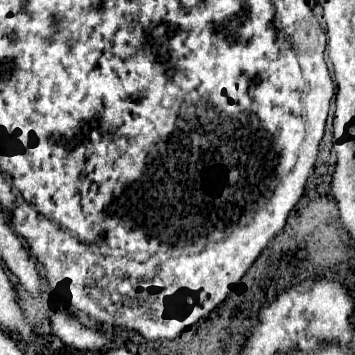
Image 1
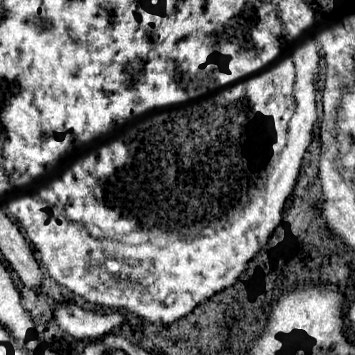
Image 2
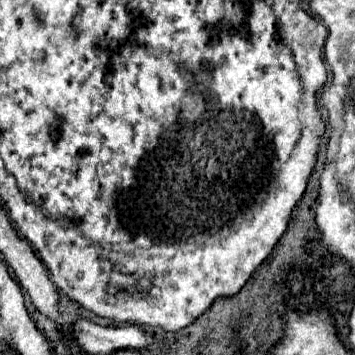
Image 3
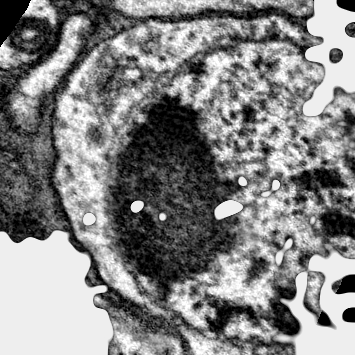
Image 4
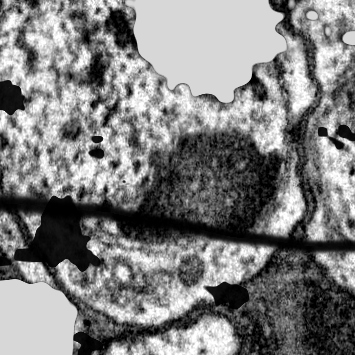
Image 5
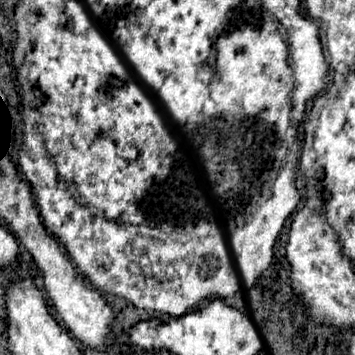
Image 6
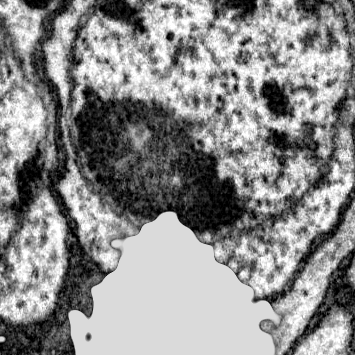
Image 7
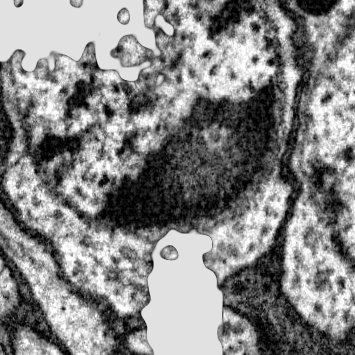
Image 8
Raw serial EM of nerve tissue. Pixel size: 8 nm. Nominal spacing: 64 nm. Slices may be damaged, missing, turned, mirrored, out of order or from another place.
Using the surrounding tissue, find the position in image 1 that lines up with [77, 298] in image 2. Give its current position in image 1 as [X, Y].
[85, 314]

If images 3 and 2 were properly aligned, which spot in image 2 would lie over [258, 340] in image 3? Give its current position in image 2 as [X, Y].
[255, 334]

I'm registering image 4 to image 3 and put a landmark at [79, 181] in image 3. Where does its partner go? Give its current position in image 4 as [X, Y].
[226, 91]

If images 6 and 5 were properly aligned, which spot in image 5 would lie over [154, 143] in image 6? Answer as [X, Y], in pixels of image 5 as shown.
[119, 189]

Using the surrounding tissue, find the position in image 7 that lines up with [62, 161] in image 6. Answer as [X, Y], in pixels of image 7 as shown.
[321, 171]

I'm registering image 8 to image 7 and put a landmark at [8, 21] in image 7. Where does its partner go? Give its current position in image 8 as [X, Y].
[346, 21]

